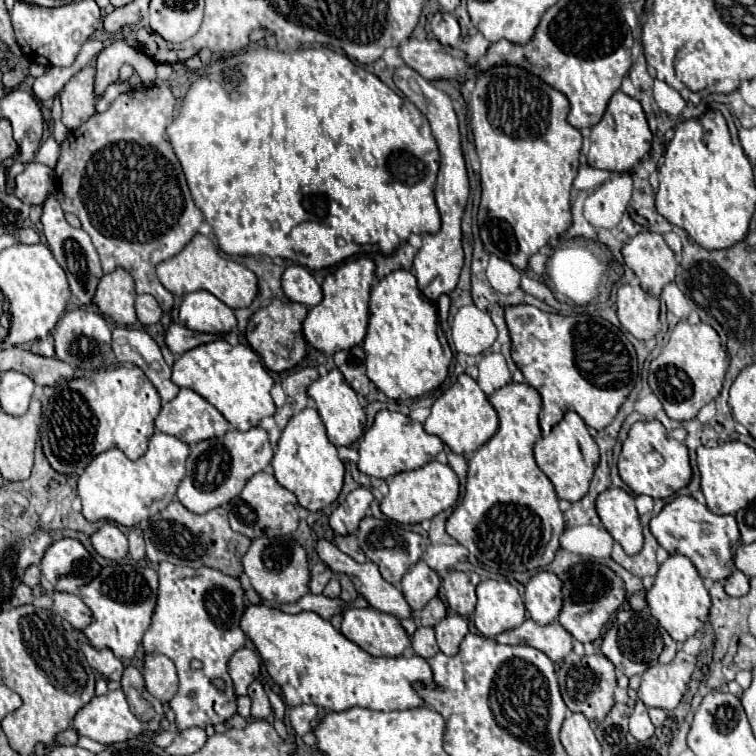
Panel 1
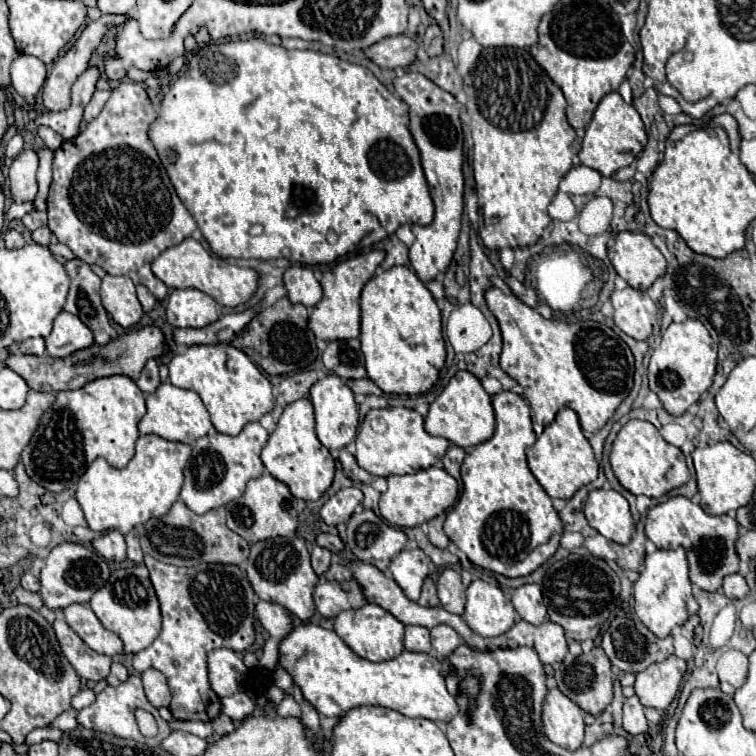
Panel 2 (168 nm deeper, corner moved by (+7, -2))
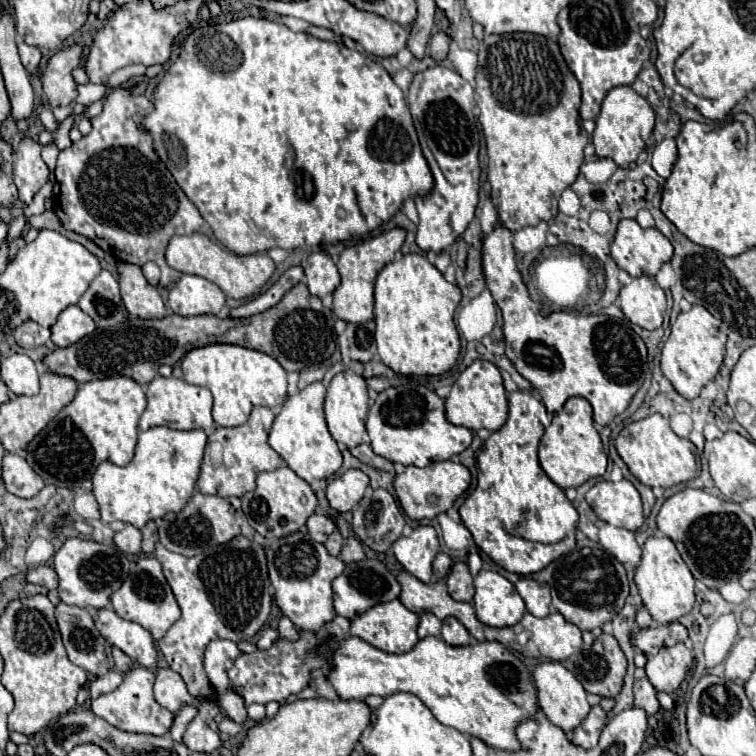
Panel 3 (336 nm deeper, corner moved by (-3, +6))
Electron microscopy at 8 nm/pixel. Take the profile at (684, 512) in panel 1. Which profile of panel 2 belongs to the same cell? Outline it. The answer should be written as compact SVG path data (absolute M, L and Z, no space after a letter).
M670 497L668 501L652 507L646 517L646 537L658 549L684 547L690 563L690 579L700 589L718 591L722 587L722 579L738 571L738 555L734 547L738 537L736 519L730 515L708 515L700 505L686 497Z

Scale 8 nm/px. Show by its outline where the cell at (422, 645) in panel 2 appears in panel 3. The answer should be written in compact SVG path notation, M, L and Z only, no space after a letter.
M422 613L420 615L420 625L418 625L418 637L424 639L428 635L434 635L434 637L440 637L440 627L442 627L442 621L432 615L432 613Z

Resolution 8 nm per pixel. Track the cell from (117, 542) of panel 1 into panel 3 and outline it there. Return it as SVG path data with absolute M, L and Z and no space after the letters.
M124 525L124 529L114 535L114 543L124 553L140 553L140 541L142 541L142 533L134 525Z

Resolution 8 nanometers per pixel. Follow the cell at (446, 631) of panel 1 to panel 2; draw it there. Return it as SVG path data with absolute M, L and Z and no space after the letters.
M448 625L432 627L430 635L432 635L432 649L438 657L448 657L462 643L460 635Z

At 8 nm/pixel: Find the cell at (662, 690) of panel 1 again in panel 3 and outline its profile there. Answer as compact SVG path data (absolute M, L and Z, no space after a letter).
M676 643L674 647L664 647L658 655L648 657L646 675L658 691L672 693L684 681L692 663L692 651L686 649L684 643Z

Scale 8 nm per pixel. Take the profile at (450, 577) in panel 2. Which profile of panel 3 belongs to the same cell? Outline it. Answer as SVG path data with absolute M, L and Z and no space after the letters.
M458 561L452 565L448 577L446 577L446 585L448 585L448 593L452 599L456 601L472 601L474 597L474 583L472 583L472 575L468 571L468 565Z

